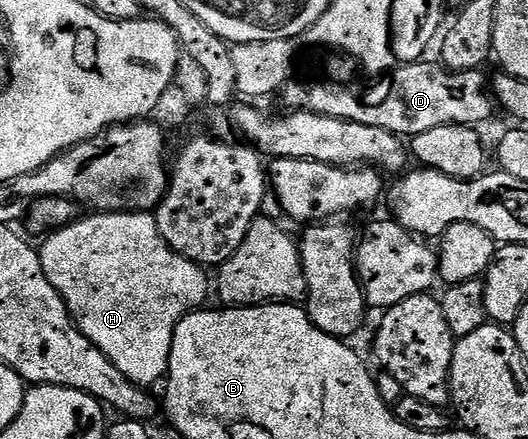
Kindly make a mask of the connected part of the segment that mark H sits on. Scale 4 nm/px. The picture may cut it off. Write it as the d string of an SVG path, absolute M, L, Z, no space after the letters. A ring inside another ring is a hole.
M100 211L47 234L38 252L46 279L62 295L76 326L135 385L153 387L168 375L172 344L178 323L186 314L203 306L208 297L208 277L203 268L178 255L162 239L151 212Z

